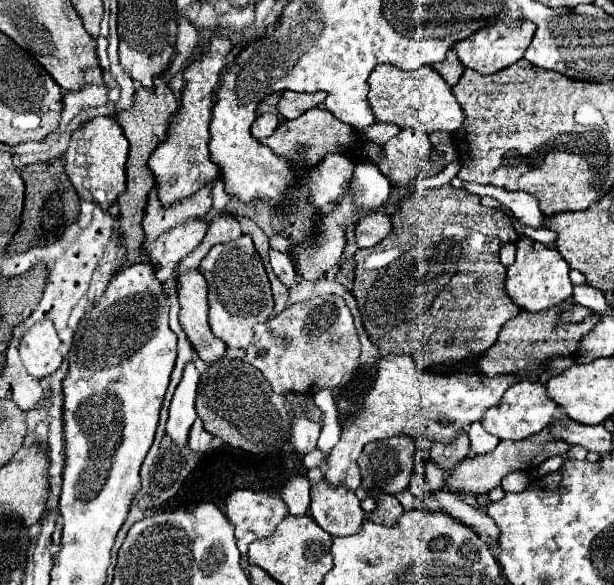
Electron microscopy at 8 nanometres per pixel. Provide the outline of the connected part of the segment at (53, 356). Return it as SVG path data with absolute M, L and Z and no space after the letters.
M38 321L22 335L20 357L28 373L36 379L52 375L62 365L60 339L52 321Z

